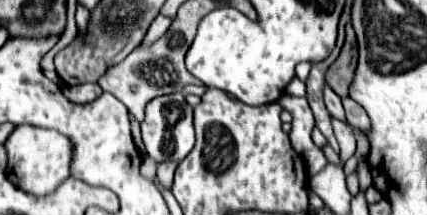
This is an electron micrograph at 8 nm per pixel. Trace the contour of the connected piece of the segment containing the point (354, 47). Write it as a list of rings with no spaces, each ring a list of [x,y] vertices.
[[[346,26],[346,42],[344,42],[344,48],[342,48],[338,60],[334,62],[334,66],[326,72],[328,86],[340,98],[346,98],[348,96],[350,84],[354,80],[356,64],[358,64],[358,42],[356,42],[356,34],[354,34],[352,26]]]

